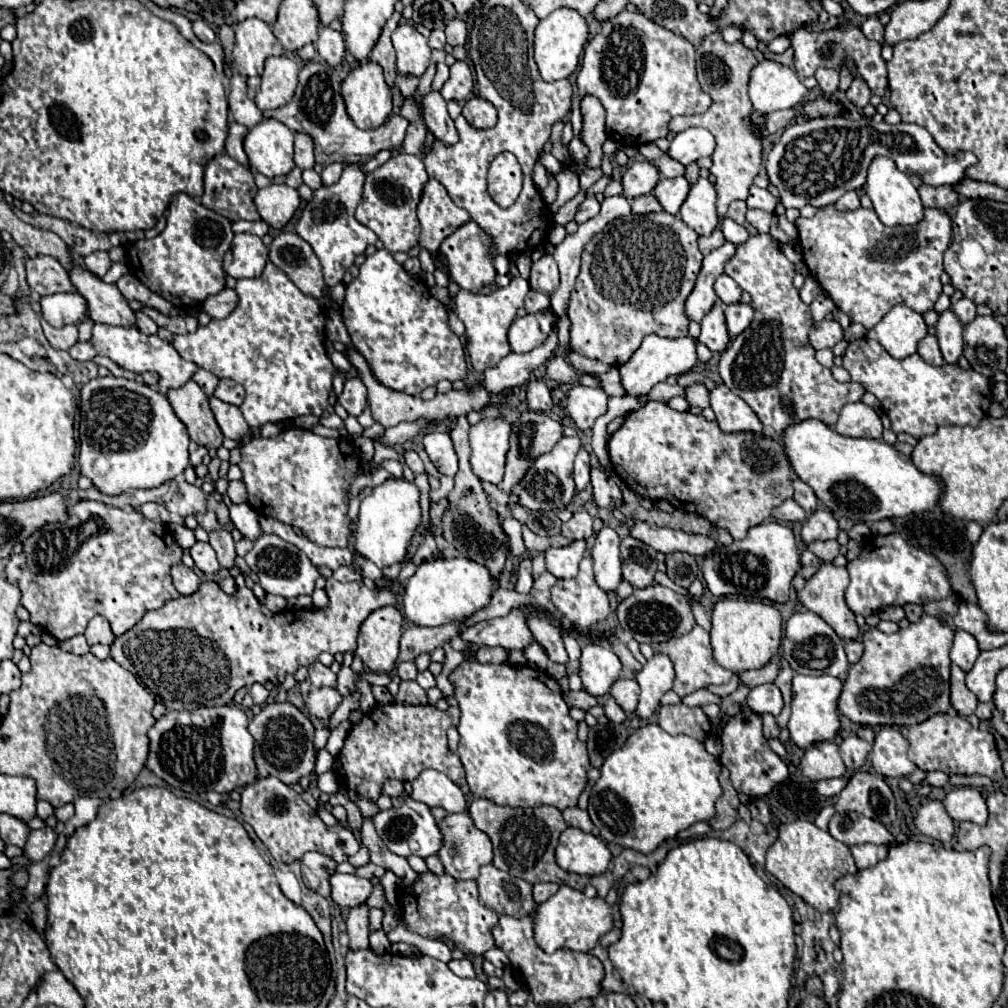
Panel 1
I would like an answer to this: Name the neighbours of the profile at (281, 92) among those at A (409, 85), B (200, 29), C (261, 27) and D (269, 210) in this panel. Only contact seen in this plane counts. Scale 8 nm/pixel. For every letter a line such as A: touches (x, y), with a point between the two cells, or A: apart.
A: apart
B: apart
C: touches (267, 58)
D: apart

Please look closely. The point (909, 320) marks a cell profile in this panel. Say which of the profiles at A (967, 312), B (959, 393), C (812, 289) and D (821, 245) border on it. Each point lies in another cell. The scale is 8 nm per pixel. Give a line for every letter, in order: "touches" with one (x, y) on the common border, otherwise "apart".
A: apart
B: touches (887, 350)
C: apart
D: touches (892, 307)

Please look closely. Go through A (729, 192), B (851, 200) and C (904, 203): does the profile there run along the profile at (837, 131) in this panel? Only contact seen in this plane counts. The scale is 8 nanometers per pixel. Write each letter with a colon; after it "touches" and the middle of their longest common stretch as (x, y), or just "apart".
A: touches (763, 161)
B: touches (845, 192)
C: touches (891, 159)

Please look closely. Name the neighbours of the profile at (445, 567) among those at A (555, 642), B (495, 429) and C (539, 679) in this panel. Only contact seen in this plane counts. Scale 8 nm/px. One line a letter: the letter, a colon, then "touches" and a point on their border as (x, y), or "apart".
A: apart
B: apart
C: apart

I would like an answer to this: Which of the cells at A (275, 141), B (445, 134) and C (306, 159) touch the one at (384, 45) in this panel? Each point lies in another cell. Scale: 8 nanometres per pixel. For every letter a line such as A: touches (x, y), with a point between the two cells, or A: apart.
A: apart
B: apart
C: apart

